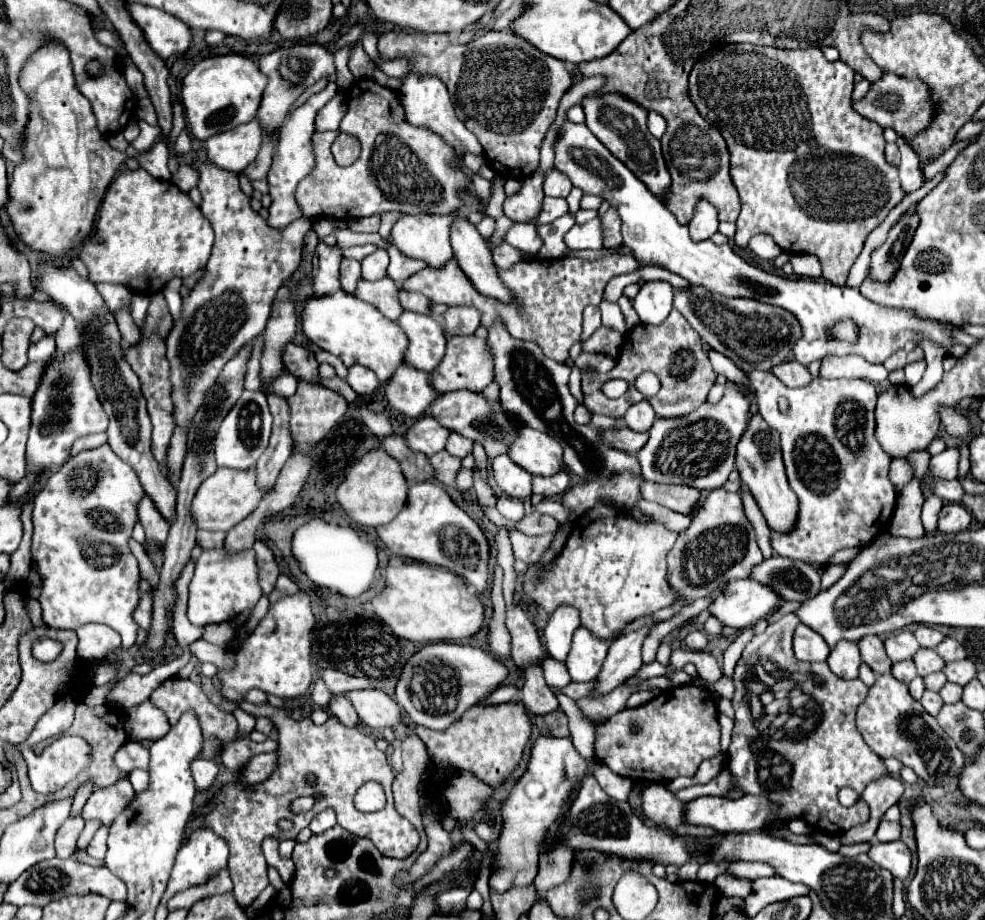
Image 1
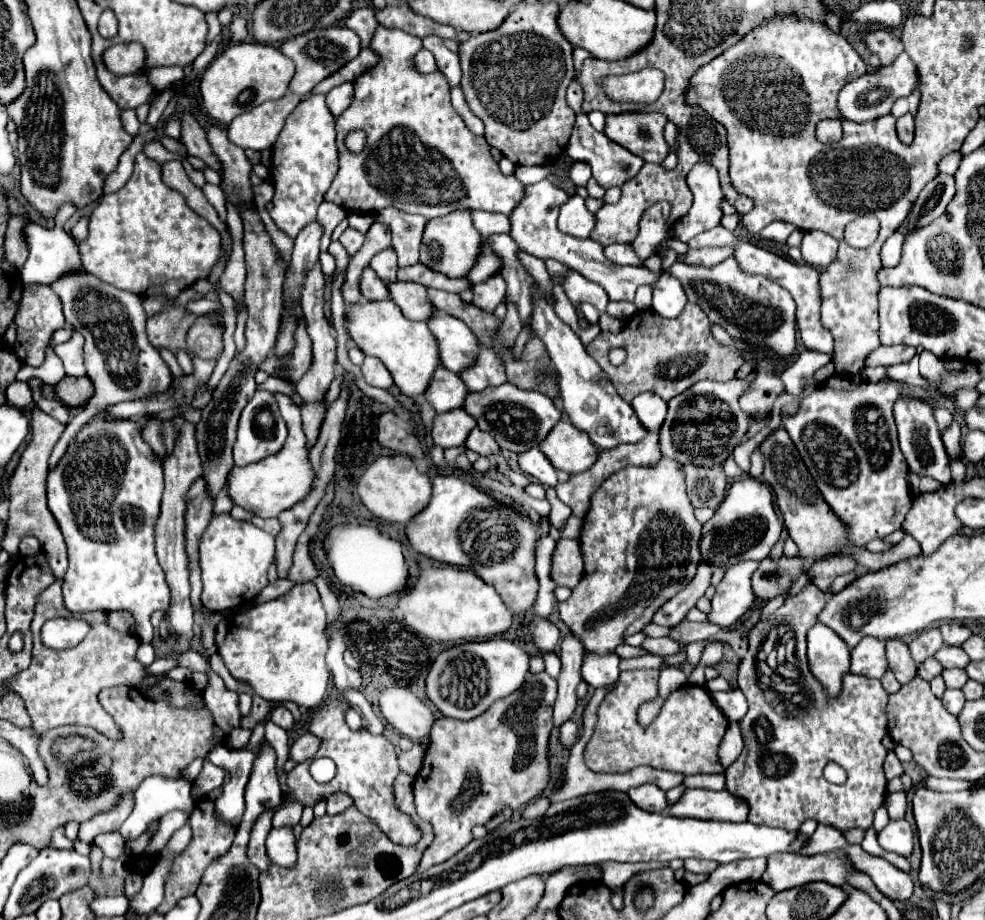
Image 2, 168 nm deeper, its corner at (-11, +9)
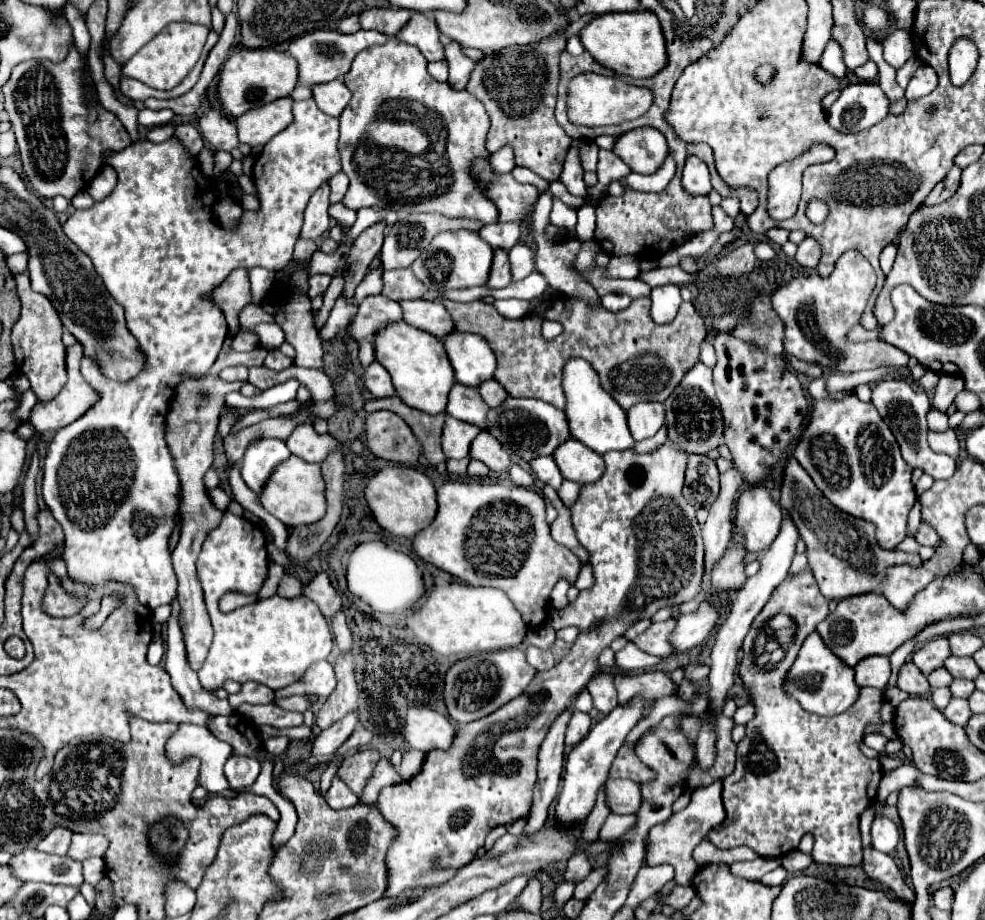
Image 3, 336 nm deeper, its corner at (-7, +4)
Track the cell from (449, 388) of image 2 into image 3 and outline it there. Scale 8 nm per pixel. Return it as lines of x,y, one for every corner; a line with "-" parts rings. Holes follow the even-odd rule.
455,383
455,389
451,389
447,403
447,415
477,425
481,431
487,431
487,413
489,405
481,399
477,389
467,389
467,385

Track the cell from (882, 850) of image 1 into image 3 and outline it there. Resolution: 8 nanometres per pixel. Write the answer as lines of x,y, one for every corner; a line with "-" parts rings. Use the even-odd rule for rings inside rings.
877,815
873,825
871,825
871,843
881,853
895,851
895,847
899,843
899,829
897,829
897,825
891,819

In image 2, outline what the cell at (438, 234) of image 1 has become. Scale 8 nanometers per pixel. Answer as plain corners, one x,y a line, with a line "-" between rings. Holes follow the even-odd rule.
457,210
447,216
431,218
427,220
421,238
421,262
437,272
443,272
449,278
461,278
467,276
471,266
475,264
481,242
483,238
471,222
471,210

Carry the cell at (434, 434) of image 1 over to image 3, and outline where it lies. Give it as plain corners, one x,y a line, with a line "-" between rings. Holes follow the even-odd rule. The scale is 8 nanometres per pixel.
445,417
445,427
443,427
443,453
447,459
465,459
469,457
469,447
475,439
475,435
479,435
481,429
471,425
471,423
463,423
455,417

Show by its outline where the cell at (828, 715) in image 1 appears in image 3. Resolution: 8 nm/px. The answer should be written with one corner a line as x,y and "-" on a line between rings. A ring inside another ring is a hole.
807,567
803,569
801,573
797,575
789,575
777,589
775,593
771,595
771,599
767,601
767,605
761,609
761,613
755,617
745,641
743,641
743,659
741,659
741,665
739,665
739,673
741,673
741,679
745,683
747,689
751,689
751,695
753,695
753,705
757,707
757,715
753,721
747,723
747,733
745,733
745,739
737,745
737,763
735,763
735,771
731,775
727,775
723,779
723,805
725,805
725,813
727,813
727,819
713,827
709,833
707,833
707,839
719,847
719,849
731,849
731,847
737,847
737,845
747,845
751,847
753,851
757,851
761,857
783,857
785,853
789,851
795,851
799,847
799,841
805,833
811,833
813,839
815,839
815,845
813,845
813,859
815,863
825,863
825,865
861,865
863,861
863,847
861,847
861,835
859,835
859,815
875,801
875,793
877,793
877,787
879,787
879,781
881,781
881,765
877,759
869,759
865,757
861,751
859,751
859,741
863,739
863,729
867,723
881,723
879,721
879,705
883,703
883,693
877,691
877,689
861,689
859,693
859,701
843,715
835,715
835,717
821,717
821,715
815,715
815,713
807,713
797,701
791,701
791,697
787,697
781,689
783,685
783,677
787,675
787,669
791,667
791,663
795,661
797,657
797,651
799,651
799,645
803,639
799,637
807,637
815,631
815,625
819,621
823,621
825,617
829,615
829,607
827,607
827,599
821,595
819,587
817,587
817,581
813,577
813,571
-
775,615
787,615
789,617
789,625
787,627
781,627
781,629
775,629
773,627
773,617

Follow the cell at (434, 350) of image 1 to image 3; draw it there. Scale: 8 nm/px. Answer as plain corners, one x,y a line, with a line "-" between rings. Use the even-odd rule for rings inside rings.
455,331
443,339
443,345
461,385
479,387
481,383
493,379
497,357
483,337

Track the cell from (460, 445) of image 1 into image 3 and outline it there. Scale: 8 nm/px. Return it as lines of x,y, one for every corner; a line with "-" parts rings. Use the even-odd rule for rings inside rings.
481,431
473,445
471,445
471,457
477,461
483,461
491,471
507,471
511,465
509,453
505,451
505,447
495,441
495,437
487,431

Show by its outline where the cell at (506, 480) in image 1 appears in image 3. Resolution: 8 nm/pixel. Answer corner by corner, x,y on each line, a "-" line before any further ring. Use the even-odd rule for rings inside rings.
547,455
547,457
537,457
535,461
531,461
531,467
537,475
537,479
541,479
543,483
559,489
559,485
563,483
563,475
553,459
553,455

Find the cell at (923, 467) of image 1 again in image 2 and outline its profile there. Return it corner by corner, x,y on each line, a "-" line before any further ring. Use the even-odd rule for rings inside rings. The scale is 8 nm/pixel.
899,396
893,412
895,412
897,430
899,430
899,444
901,444
903,456
909,464
909,470
917,472
919,476
931,476
931,478
939,480
941,484
949,484
951,482
949,454
943,446
943,440
937,430
937,422
933,418
933,410
929,408
929,404
909,398
909,396

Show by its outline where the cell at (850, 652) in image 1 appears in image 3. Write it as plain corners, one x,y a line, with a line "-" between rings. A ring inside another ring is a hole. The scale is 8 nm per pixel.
867,657
867,661
859,661
855,667
855,681
859,687
875,687
885,689
891,677
889,657

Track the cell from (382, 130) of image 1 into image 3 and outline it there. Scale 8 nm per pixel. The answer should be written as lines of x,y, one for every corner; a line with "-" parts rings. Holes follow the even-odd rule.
389,37
387,45
375,45
371,49
365,49
363,53
359,53
349,69
349,73
345,75
345,85
349,87
349,91
353,93
351,103
347,105
347,109
341,113
339,121
341,121
341,139
339,139
339,153
343,159
343,173
351,179
351,185
343,197
343,203
349,209
361,209
361,207
377,207
377,209
391,209
395,213
399,213
399,217
405,217
409,213
441,213
445,217
461,217
461,219
475,219
481,221
483,225
495,223
499,217
499,211
495,209
495,205
491,205
491,201
487,201
483,197
483,193
479,193
479,189
475,189
475,181
471,181
471,175
467,173
467,165
471,165
471,161
475,157
483,157
485,149
485,137
487,137
487,129
489,129
489,115
483,107
481,101
477,101
471,93
467,91
455,91
453,87
449,87
449,83
439,83
435,81
429,71
427,71
427,59
419,53
419,49
415,49
413,45
403,45
401,41
395,41
395,37
-
441,133
441,135
439,135
-
429,155
433,155
433,161
425,161
429,159

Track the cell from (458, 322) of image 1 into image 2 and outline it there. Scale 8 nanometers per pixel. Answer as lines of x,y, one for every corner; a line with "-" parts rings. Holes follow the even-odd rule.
493,276
491,280
485,280
483,284
473,286
473,300
471,304
485,310
493,312
505,298
505,280
499,276

